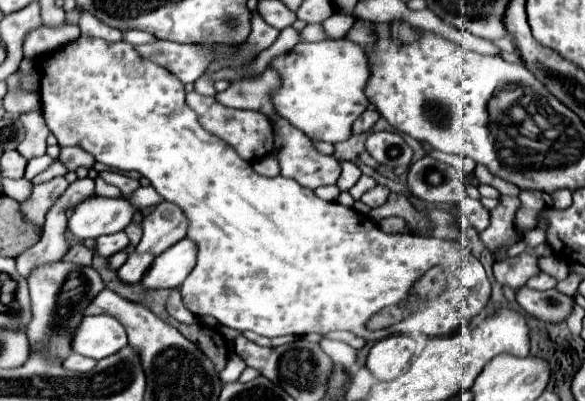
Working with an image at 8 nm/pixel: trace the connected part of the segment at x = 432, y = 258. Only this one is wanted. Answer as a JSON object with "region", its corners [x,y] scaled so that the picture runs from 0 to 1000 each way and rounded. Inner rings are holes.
{"region":[[[130,97],[116,112],[109,112],[106,122],[75,137],[75,147],[68,142],[68,247],[72,247],[72,277],[75,277],[75,297],[82,307],[82,322],[96,337],[99,362],[130,362],[140,367],[144,377],[150,377],[154,387],[161,387],[164,401],[195,416],[195,421],[209,421],[209,426],[236,426],[239,436],[246,436],[250,446],[256,446],[260,466],[277,486],[280,501],[291,501],[297,511],[304,511],[318,546],[321,546],[321,596],[328,596],[335,606],[338,621],[338,651],[335,666],[328,671],[328,681],[318,691],[318,701],[308,711],[308,731],[311,731],[311,751],[315,761],[335,786],[362,786],[376,800],[376,810],[407,820],[407,825],[434,825],[441,835],[451,840],[479,840],[479,835],[523,835],[523,830],[547,830],[557,835],[564,825],[598,825],[626,850],[650,850],[656,840],[677,835],[677,830],[694,830],[694,835],[732,835],[732,840],[759,840],[759,835],[773,835],[779,830],[790,810],[814,810],[824,796],[834,791],[834,761],[838,761],[838,741],[841,741],[841,716],[834,706],[831,676],[824,666],[824,656],[797,621],[793,606],[786,601],[759,601],[759,596],[742,596],[742,591],[718,591],[708,581],[697,586],[663,586],[653,581],[646,571],[646,561],[639,561],[636,546],[629,546],[629,536],[619,536],[612,526],[605,526],[602,516],[588,516],[581,506],[564,506],[554,501],[547,491],[537,486],[533,471],[520,471],[513,466],[503,446],[485,446],[482,436],[475,441],[451,441],[441,436],[431,411],[417,397],[410,397],[410,387],[400,377],[397,362],[383,357],[379,347],[369,347],[366,337],[359,337],[356,327],[349,327],[335,297],[335,282],[318,262],[315,252],[315,212],[280,167],[253,152],[253,147],[239,147],[239,137],[232,137],[229,117],[215,102],[205,107],[171,107],[171,97]],[[742,661],[756,661],[759,676],[766,686],[779,686],[779,721],[776,716],[762,716],[759,726],[759,746],[756,736],[738,746],[738,771],[721,766],[718,756],[708,761],[704,786],[697,786],[694,796],[687,796],[684,805],[656,820],[656,825],[629,825],[626,820],[626,800],[646,781],[650,771],[656,771],[660,761],[684,761],[694,756],[704,716],[711,706],[711,696],[718,696],[735,666]]]}

